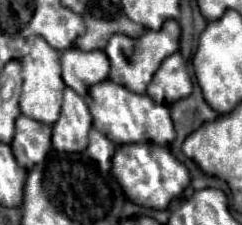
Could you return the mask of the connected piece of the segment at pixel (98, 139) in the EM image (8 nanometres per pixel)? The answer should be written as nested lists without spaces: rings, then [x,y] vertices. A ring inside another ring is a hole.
[[[91,129],[91,139],[89,139],[89,147],[87,147],[87,155],[91,159],[97,161],[101,171],[109,171],[111,169],[111,157],[115,153],[115,145],[101,133]]]

